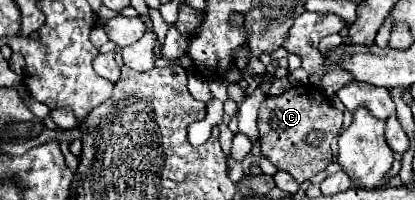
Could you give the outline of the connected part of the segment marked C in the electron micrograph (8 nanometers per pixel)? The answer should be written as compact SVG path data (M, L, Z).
M298 85L286 89L278 97L266 97L258 111L258 131L262 153L278 167L288 171L298 183L312 179L330 161L330 143L342 127L342 111L314 85Z

